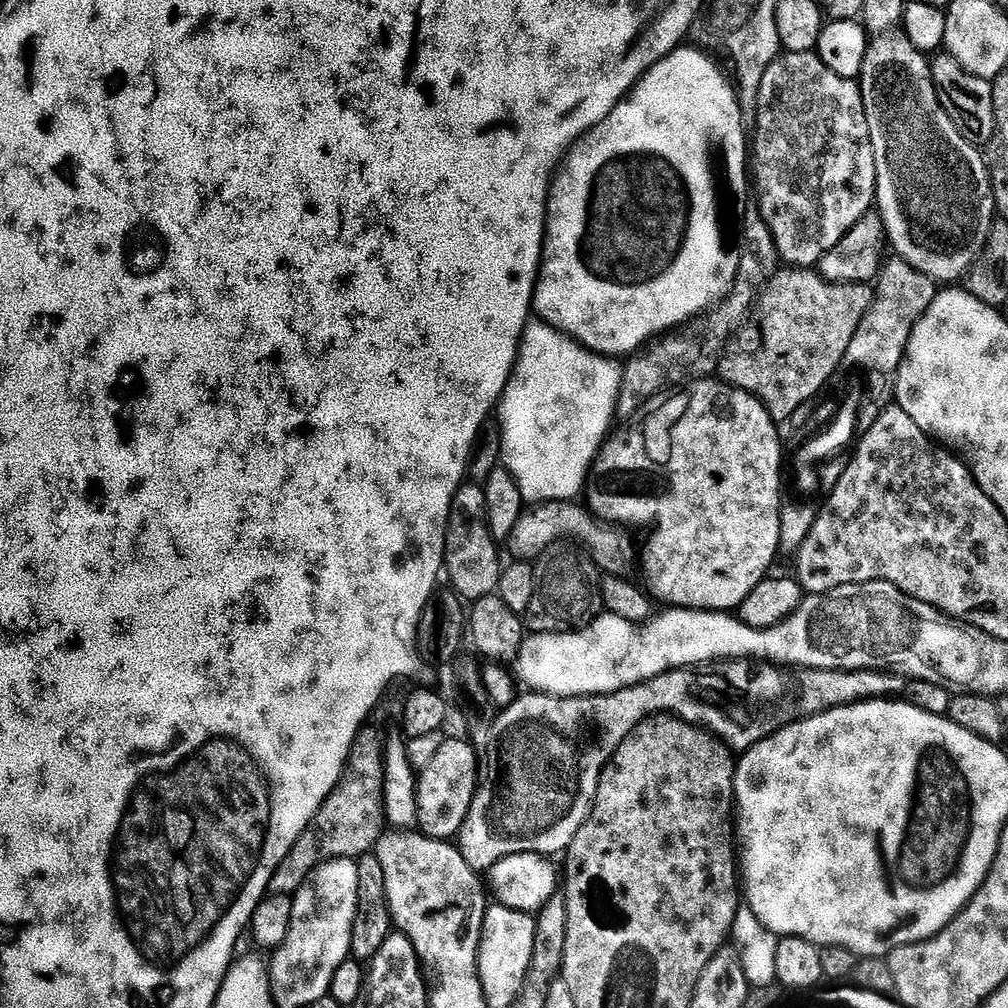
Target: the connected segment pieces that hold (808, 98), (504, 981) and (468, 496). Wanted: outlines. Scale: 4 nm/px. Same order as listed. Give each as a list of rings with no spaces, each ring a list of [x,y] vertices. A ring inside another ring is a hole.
[[[815,51],[784,52],[777,56],[769,68],[764,69],[760,89],[756,95],[754,123],[756,123],[756,136],[754,132],[754,180],[755,183],[756,180],[760,183],[760,188],[764,191],[762,194],[759,193],[758,196],[760,215],[767,221],[768,228],[776,240],[779,259],[785,265],[797,266],[799,268],[809,268],[819,265],[821,258],[831,248],[838,246],[838,242],[842,242],[842,238],[848,231],[870,211],[876,199],[876,159],[874,158],[874,146],[870,142],[870,122],[866,122],[866,106],[860,93],[860,85],[856,80],[847,80],[838,74],[834,74],[834,70],[830,70],[830,66],[826,66],[826,62],[822,62],[822,58],[816,55]],[[854,152],[858,152],[862,158],[854,160]],[[854,162],[858,164],[858,168],[856,168],[856,182],[860,182],[862,176],[868,174],[866,184],[844,184],[850,178],[850,174],[852,174],[852,164]]]
[[[493,906],[482,917],[476,972],[488,998],[515,993],[524,980],[534,949],[536,916],[516,909]]]
[[[465,482],[454,494],[452,513],[448,515],[448,529],[444,539],[444,568],[446,580],[466,602],[473,602],[495,593],[500,586],[500,552],[498,541],[492,536],[488,527],[486,498],[483,487],[479,484]]]

